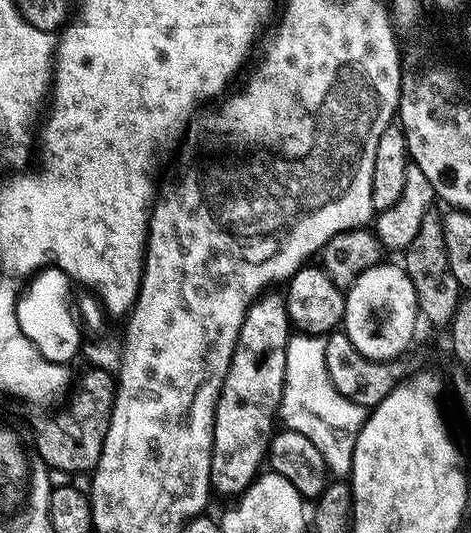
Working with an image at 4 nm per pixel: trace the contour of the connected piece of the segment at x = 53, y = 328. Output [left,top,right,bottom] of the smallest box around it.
[16,268,82,364]

